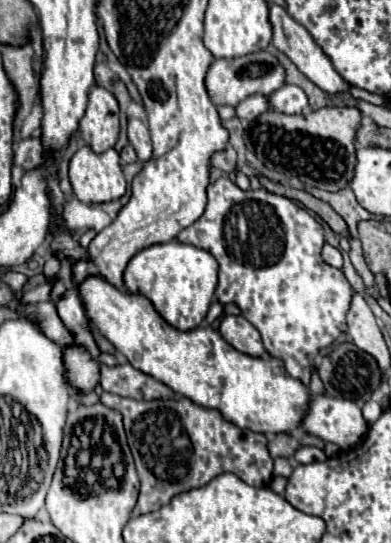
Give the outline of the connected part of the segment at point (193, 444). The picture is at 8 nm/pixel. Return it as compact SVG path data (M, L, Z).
M102 392L100 402L122 414L128 446L136 462L140 496L132 516L154 512L168 504L172 496L200 488L224 472L236 474L254 488L264 488L272 480L274 460L268 454L266 436L238 428L224 420L218 410L202 408L184 396L168 400L132 400Z

